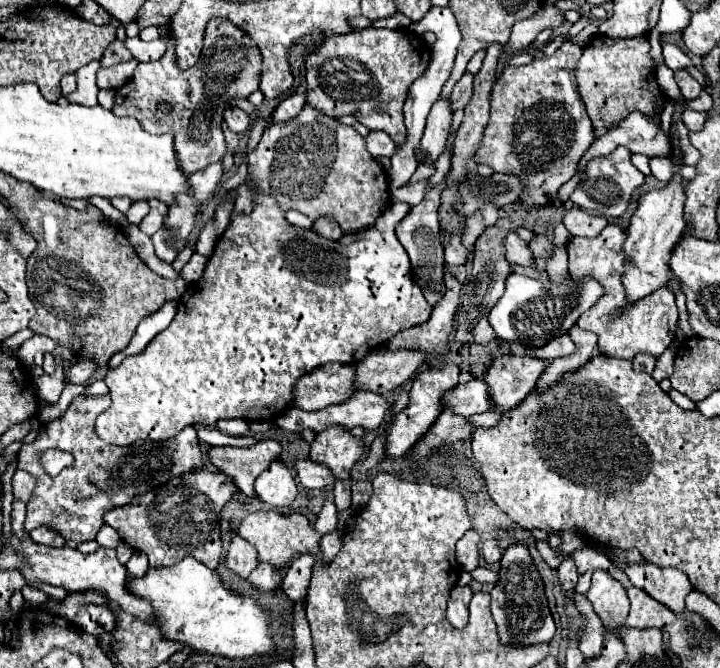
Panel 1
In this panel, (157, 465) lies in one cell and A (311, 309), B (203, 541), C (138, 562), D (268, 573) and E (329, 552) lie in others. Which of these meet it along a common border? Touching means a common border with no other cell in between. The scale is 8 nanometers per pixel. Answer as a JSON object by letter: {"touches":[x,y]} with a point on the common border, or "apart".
{"A":{"touches":[105,440]},"B":{"touches":[146,491]},"C":"apart","D":"apart","E":"apart"}

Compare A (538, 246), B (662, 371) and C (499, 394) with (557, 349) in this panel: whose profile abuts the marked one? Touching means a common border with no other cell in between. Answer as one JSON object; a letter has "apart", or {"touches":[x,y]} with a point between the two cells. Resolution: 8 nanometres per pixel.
{"A":"apart","B":"apart","C":{"touches":[538,358]}}

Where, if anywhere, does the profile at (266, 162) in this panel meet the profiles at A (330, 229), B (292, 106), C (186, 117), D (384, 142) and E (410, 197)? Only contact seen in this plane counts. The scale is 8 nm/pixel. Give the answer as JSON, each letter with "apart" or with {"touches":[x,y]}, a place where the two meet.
{"A":{"touches":[334,220]},"B":{"touches":[291,118]},"C":"apart","D":{"touches":[366,148]},"E":{"touches":[389,195]}}

